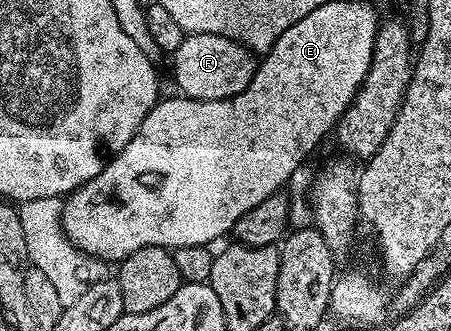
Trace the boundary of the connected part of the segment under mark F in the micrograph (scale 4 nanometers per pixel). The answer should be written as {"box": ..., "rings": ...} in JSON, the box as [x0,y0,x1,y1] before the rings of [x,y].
{"box":[171,33,258,101],"rings":[[[195,33],[185,35],[182,44],[171,54],[173,79],[182,96],[199,101],[219,101],[235,97],[251,85],[257,72],[258,60],[254,52],[242,43],[215,33]]]}

